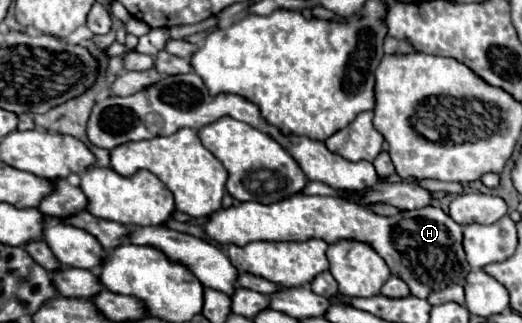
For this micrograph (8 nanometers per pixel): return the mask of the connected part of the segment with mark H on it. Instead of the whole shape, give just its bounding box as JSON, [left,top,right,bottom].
[202,193,470,299]

